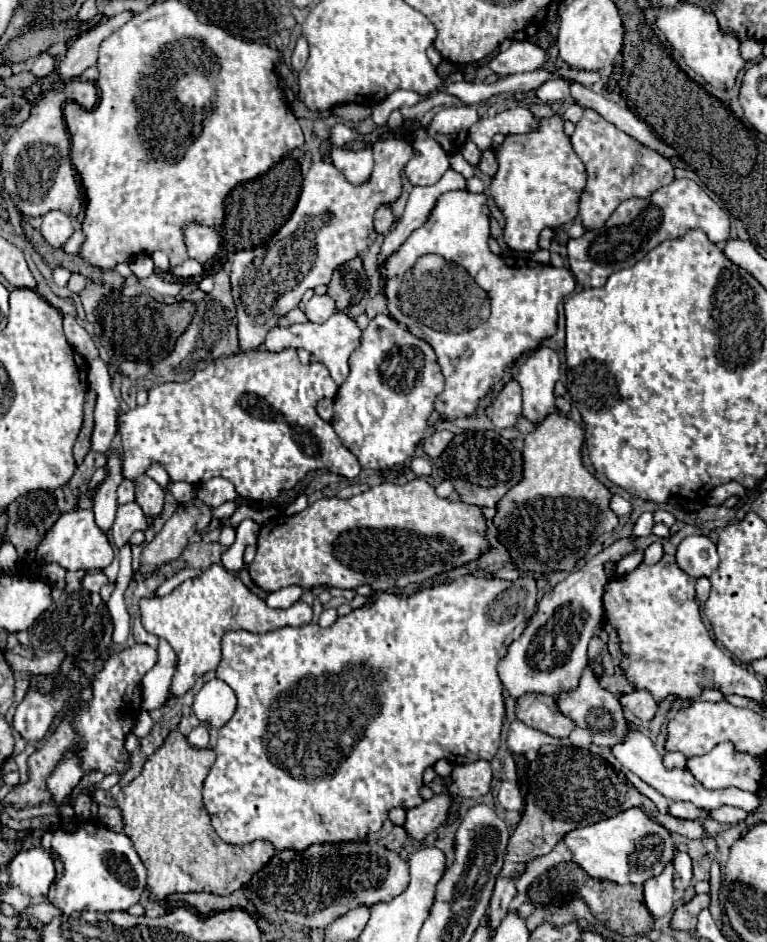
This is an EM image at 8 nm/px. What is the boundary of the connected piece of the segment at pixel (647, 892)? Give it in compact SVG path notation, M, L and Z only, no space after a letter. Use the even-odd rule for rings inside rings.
M668 864L658 878L650 878L648 882L644 882L644 902L654 918L662 918L668 912L672 912L672 902L674 902L672 874L674 868L672 864Z

